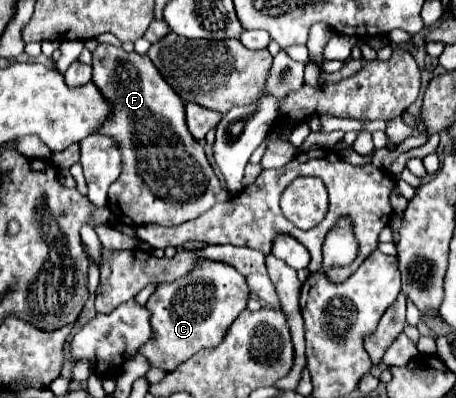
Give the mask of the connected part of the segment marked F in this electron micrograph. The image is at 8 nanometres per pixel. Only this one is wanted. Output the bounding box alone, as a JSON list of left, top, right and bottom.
[92,44,232,226]

